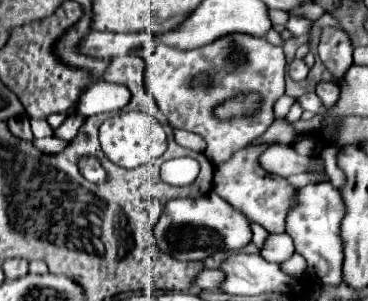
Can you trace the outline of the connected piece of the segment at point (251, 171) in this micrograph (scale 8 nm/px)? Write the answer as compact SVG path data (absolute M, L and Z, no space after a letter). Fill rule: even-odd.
M246 146L238 154L234 154L226 164L216 166L214 172L214 192L222 196L230 206L242 212L248 220L258 222L268 232L284 232L284 218L290 210L290 200L294 188L286 184L284 178L274 176L270 178L258 164L258 156L264 152L266 146Z

